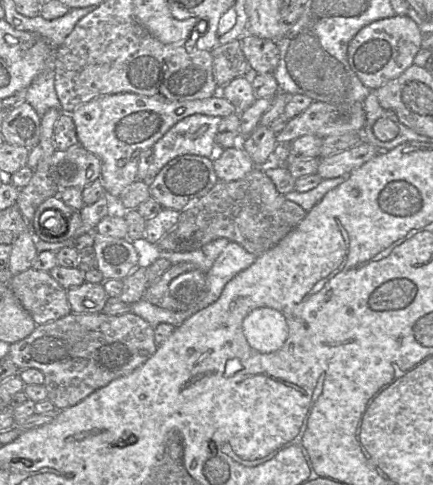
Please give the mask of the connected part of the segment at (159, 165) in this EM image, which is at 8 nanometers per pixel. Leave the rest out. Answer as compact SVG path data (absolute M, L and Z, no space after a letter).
M202 114L191 115L171 127L153 146L154 160L149 168L149 181L171 160L182 155L198 155L209 158L213 152L223 149L216 146L215 137L222 121L221 117Z

